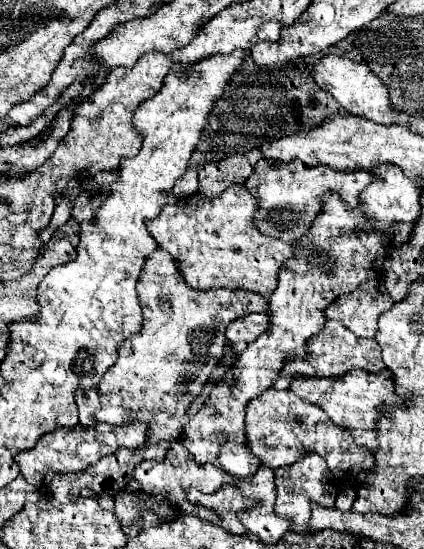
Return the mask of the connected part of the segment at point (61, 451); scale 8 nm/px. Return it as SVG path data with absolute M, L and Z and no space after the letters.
M126 421L124 425L104 425L104 423L94 423L92 427L58 427L52 433L46 433L38 439L36 447L20 451L16 455L16 463L22 473L22 477L36 487L44 488L49 486L56 473L76 473L82 471L84 467L96 463L104 455L110 455L118 451L120 447L140 447L148 439L148 425L144 421Z

